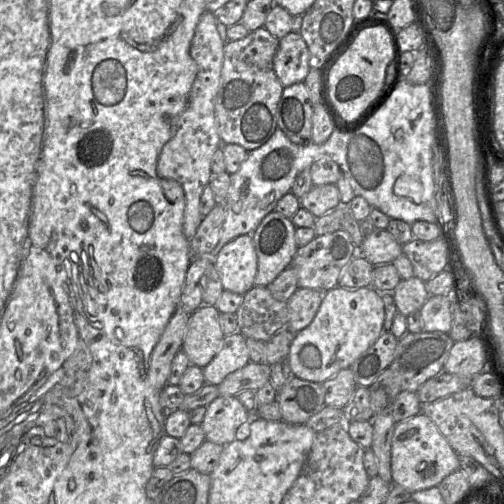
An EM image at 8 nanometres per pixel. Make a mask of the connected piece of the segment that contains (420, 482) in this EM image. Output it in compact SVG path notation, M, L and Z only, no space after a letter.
M419 412L396 423L391 446L392 481L410 492L438 486L449 474L460 468L459 455L453 450L435 423Z

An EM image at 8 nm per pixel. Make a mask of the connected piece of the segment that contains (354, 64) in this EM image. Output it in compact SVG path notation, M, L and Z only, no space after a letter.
M372 26L353 37L346 51L335 60L329 74L329 93L337 111L346 122L357 122L383 94L389 83L389 71L394 59L389 33L382 26Z

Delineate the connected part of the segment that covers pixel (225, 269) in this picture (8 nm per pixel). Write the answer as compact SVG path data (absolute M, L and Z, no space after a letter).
M243 234L227 242L214 257L224 290L244 295L254 285L258 258L252 236Z

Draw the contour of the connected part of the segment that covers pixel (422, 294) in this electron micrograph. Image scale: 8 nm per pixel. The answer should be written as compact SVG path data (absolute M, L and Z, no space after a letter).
M416 276L409 279L401 279L393 291L398 313L406 317L420 310L429 296L426 282Z

